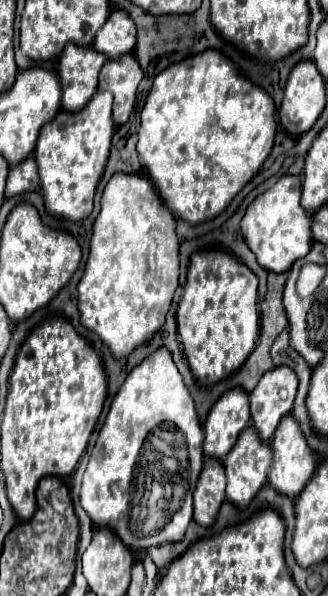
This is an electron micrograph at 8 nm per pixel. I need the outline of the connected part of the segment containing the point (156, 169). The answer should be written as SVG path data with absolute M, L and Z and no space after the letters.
M213 48L175 62L155 76L141 110L137 152L165 206L189 224L201 224L219 216L231 204L233 196L257 174L271 154L275 130L273 98L261 86L255 88L227 56Z

